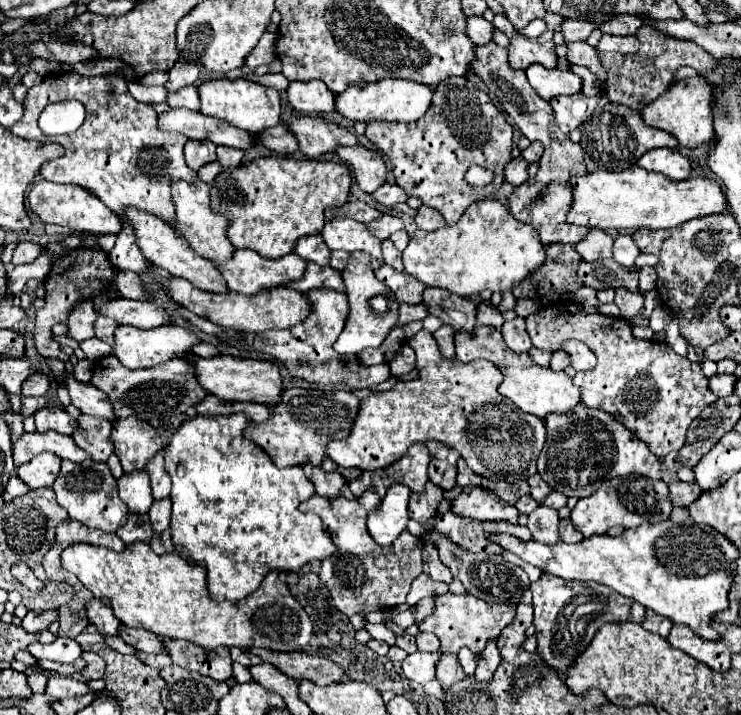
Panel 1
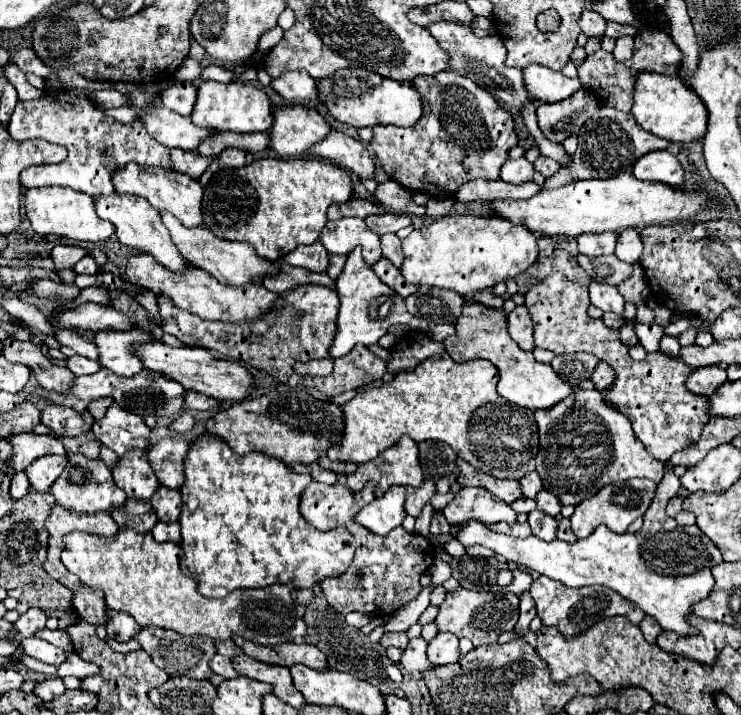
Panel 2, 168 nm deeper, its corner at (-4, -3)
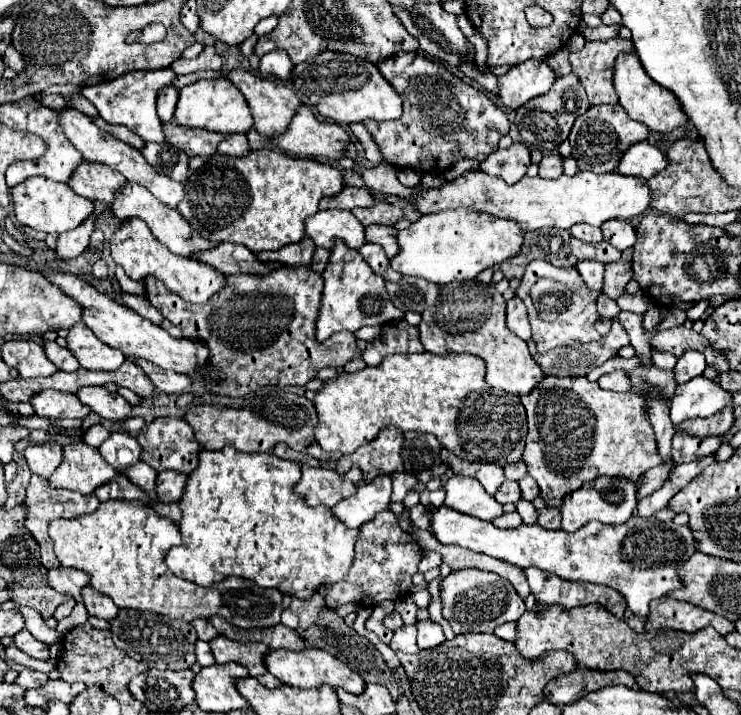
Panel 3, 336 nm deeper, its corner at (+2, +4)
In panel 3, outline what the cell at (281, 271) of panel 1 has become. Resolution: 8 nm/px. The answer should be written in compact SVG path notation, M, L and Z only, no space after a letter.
M127 182L125 188L121 188L121 192L117 192L117 200L113 200L113 212L111 216L115 220L123 220L127 216L137 216L141 220L147 222L147 226L151 228L153 236L165 244L173 254L179 254L179 256L191 256L195 252L201 252L201 250L207 250L211 248L211 242L205 240L201 234L197 234L195 230L191 230L189 222L173 208L161 204L153 194L149 194L141 184L133 184L133 182Z

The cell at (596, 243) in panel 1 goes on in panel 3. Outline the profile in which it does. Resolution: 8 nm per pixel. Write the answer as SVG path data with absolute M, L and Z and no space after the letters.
M575 224L571 228L571 236L579 238L581 242L591 242L591 244L597 244L597 242L603 240L601 228L595 228L595 226L589 226L589 224Z

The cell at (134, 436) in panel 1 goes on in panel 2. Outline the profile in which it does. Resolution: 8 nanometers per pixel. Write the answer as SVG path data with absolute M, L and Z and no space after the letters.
M111 405L103 419L93 423L95 437L109 449L113 449L119 457L133 449L149 451L151 429L145 421L129 411L123 411L119 405Z

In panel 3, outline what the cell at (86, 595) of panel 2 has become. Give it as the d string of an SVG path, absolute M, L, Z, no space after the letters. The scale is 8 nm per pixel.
M65 566L47 570L47 580L51 588L63 594L71 594L77 602L81 602L81 588L89 584L89 576L85 572L77 568L65 568Z

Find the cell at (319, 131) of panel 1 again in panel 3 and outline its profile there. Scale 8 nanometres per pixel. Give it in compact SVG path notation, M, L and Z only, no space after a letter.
M231 70L227 74L227 80L231 80L235 84L235 88L239 88L243 98L247 100L247 104L251 108L251 114L255 118L253 126L261 136L275 136L279 132L285 132L285 128L289 126L293 114L301 106L301 100L297 98L297 94L291 88L287 88L287 84L283 84L279 80L261 78L253 72L247 72L247 70Z

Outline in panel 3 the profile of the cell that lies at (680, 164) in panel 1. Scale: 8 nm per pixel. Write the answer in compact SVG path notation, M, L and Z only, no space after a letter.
M649 142L633 144L629 152L621 158L621 164L617 166L619 174L625 176L637 176L637 178L649 178L657 172L661 172L667 166L667 158Z

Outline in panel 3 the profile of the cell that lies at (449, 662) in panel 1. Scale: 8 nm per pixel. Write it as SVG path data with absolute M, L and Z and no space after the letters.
M431 620L417 622L417 646L419 648L435 648L441 642L445 642L445 636L437 622L431 622Z

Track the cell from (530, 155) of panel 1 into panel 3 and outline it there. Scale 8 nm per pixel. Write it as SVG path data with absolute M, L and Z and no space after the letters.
M547 154L543 156L539 164L539 176L541 178L559 178L563 174L563 160L559 154Z

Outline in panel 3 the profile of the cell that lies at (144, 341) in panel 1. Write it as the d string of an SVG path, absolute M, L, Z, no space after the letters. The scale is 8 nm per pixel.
M77 322L73 328L69 328L67 348L79 360L81 368L89 370L117 370L121 362L125 362L125 356L121 356L117 348L101 344L101 340L97 340L97 336L93 336L83 322Z

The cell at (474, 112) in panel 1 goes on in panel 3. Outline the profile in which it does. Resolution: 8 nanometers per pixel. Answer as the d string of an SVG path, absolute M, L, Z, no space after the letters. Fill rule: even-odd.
M397 52L397 56L383 60L377 68L397 94L401 94L403 114L391 122L365 120L363 126L391 166L413 168L417 172L439 172L451 168L461 158L485 160L485 156L497 150L499 138L509 132L509 118L499 106L475 86L449 72L443 64L423 54ZM469 130L475 130L475 136L469 136Z

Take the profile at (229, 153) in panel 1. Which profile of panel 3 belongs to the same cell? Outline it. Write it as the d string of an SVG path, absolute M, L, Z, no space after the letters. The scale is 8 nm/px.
M245 134L227 136L227 138L219 144L219 152L221 152L221 154L227 154L227 156L245 156L245 154L249 152L247 136L245 136Z

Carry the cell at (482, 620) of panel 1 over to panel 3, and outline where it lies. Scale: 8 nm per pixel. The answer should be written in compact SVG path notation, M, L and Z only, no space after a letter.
M465 568L451 572L441 580L441 602L443 602L443 618L451 624L455 634L469 634L469 632L487 632L491 634L497 626L505 622L515 622L525 612L523 598L515 592L509 580L501 578L499 574Z

